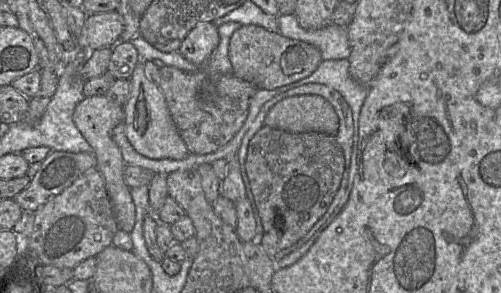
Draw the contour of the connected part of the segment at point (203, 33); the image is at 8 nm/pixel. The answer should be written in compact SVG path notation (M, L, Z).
M203 22L190 30L178 52L192 64L201 67L207 62L218 43L218 27L213 22Z

